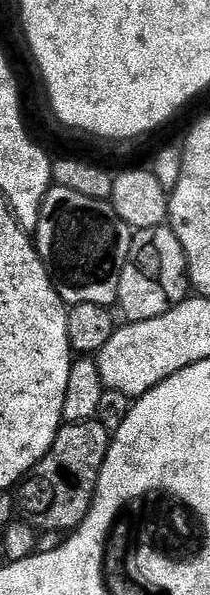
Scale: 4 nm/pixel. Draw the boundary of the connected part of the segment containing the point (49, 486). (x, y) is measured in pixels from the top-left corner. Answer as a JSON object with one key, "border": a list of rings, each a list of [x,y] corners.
{"border":[[[99,420],[81,421],[79,423],[65,424],[56,433],[54,443],[50,447],[48,454],[41,459],[36,468],[32,470],[30,476],[19,486],[20,501],[18,497],[18,509],[25,518],[37,530],[45,529],[48,533],[64,533],[75,531],[84,522],[84,517],[88,513],[88,508],[92,506],[92,494],[96,492],[98,475],[102,463],[108,454],[108,443],[110,440],[110,429],[104,425],[99,425]]]}

